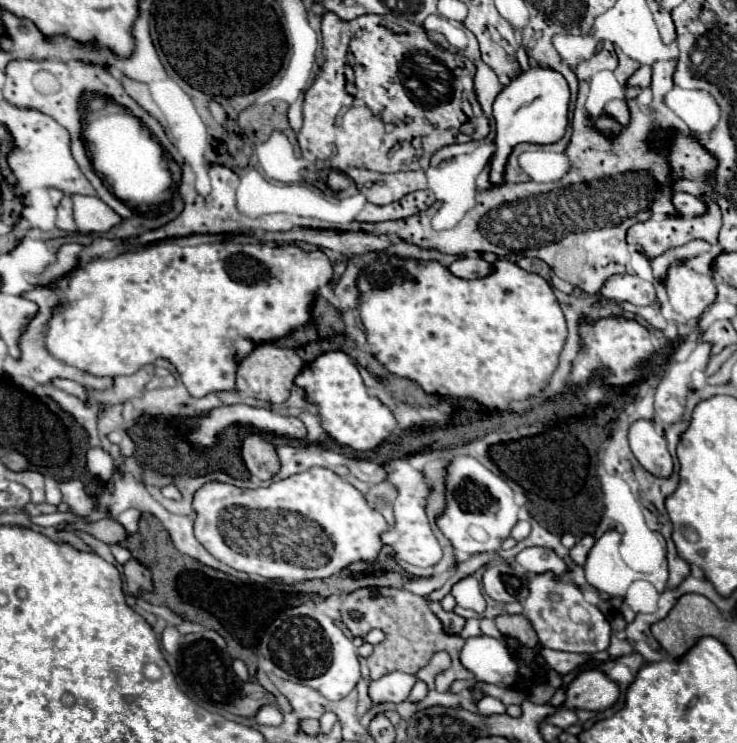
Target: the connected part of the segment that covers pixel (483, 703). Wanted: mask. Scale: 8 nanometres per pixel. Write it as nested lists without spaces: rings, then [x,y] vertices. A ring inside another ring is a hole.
[[[484,696],[484,698],[478,702],[478,710],[480,710],[480,714],[484,714],[484,716],[488,716],[488,714],[504,714],[504,712],[506,712],[506,706],[504,706],[500,700],[492,698],[492,696]]]

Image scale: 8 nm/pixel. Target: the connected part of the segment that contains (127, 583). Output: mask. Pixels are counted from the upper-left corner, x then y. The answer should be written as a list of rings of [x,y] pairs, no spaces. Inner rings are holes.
[[[128,562],[126,564],[126,580],[124,580],[124,592],[128,596],[136,596],[142,590],[152,590],[152,582],[150,582],[150,572],[148,568],[144,568],[138,562]]]

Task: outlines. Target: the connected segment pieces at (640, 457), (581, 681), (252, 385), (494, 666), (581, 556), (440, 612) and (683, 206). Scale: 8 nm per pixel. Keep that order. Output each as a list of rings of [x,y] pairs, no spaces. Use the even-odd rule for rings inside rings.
[[[648,420],[634,422],[630,426],[628,440],[630,440],[632,454],[642,464],[644,470],[648,470],[652,476],[658,478],[668,478],[672,474],[674,464],[666,448],[666,438],[656,432],[652,422]]]
[[[582,670],[566,688],[566,708],[570,710],[606,710],[620,698],[620,688],[602,670]]]
[[[260,344],[238,368],[238,392],[246,392],[248,396],[262,400],[262,402],[286,402],[290,396],[290,390],[294,386],[296,374],[306,366],[306,362],[292,350],[282,348],[276,344]]]
[[[482,634],[466,638],[464,648],[460,650],[460,662],[480,682],[512,688],[518,680],[514,658],[508,654],[506,646],[492,636]]]
[[[584,536],[572,550],[570,550],[570,556],[572,556],[572,560],[576,562],[576,564],[584,564],[586,562],[586,558],[588,558],[588,552],[590,552],[590,548],[594,546],[594,538],[592,536]]]
[[[430,602],[430,610],[442,620],[444,630],[446,630],[448,634],[460,634],[460,632],[462,632],[464,622],[466,622],[462,616],[458,616],[458,614],[454,614],[454,612],[446,612],[446,610],[440,606],[440,602]]]
[[[686,192],[674,194],[672,200],[674,200],[674,206],[680,210],[680,214],[684,216],[700,216],[700,214],[706,214],[708,210],[708,204],[700,196],[692,196]]]

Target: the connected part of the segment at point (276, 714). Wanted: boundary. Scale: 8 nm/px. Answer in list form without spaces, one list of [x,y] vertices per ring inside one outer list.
[[[266,704],[254,714],[254,720],[258,724],[264,724],[264,726],[280,726],[282,724],[282,712],[278,710],[276,704]]]

